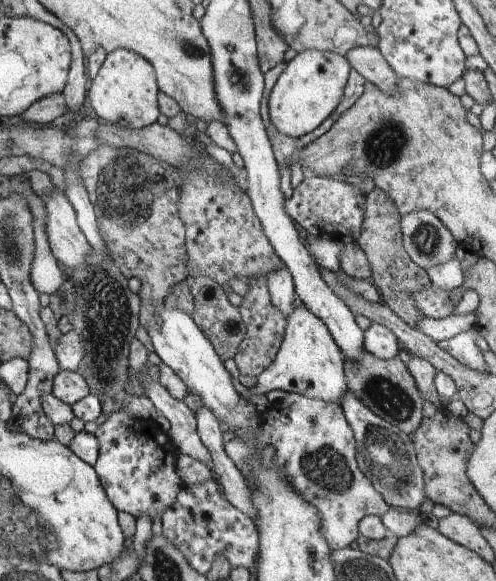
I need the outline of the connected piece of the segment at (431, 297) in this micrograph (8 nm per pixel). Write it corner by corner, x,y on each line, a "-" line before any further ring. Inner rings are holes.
431,285
421,292
413,293
412,298
423,316
433,320
443,320
453,315
453,308
455,308
449,294
447,290
435,290

